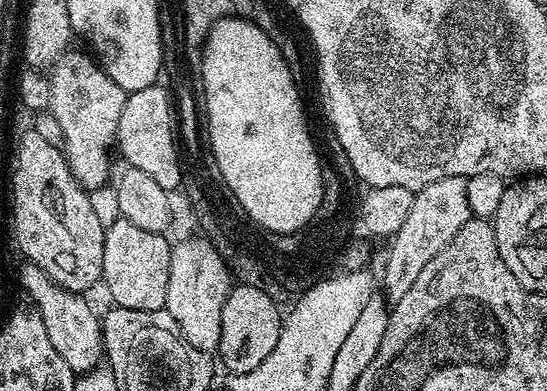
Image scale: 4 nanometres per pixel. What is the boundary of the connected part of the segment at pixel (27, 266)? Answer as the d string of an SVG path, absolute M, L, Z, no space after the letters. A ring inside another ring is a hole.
M29 262L22 264L19 271L19 283L23 291L32 299L34 310L38 311L41 321L45 321L45 333L49 333L49 342L57 354L65 360L65 365L76 373L94 371L100 366L103 354L103 324L100 316L86 303L78 291L70 291L57 285L41 268Z

